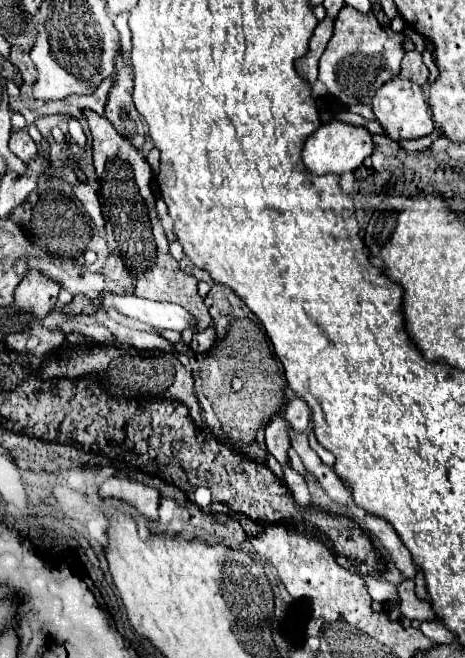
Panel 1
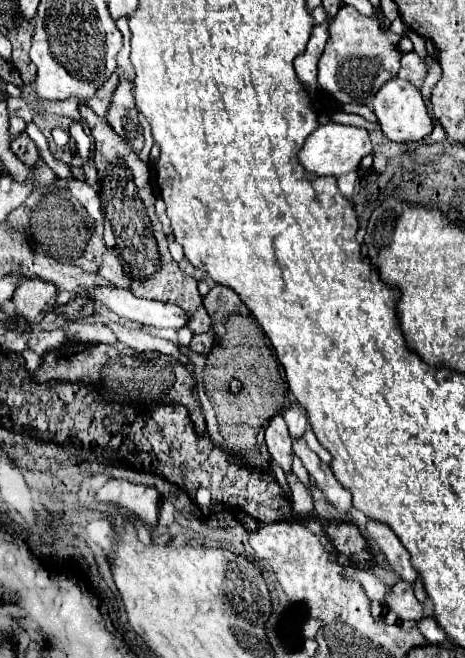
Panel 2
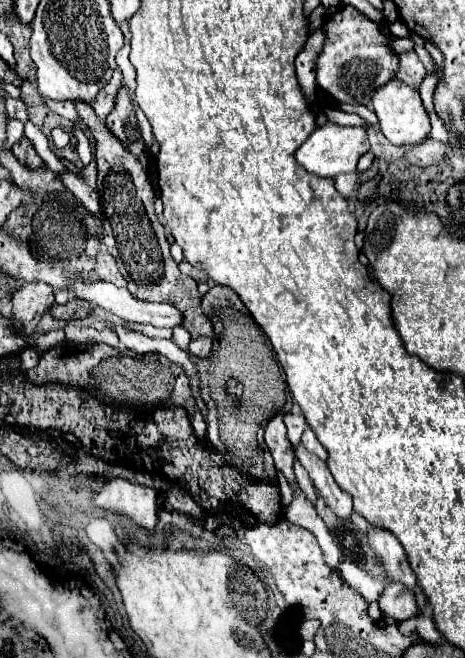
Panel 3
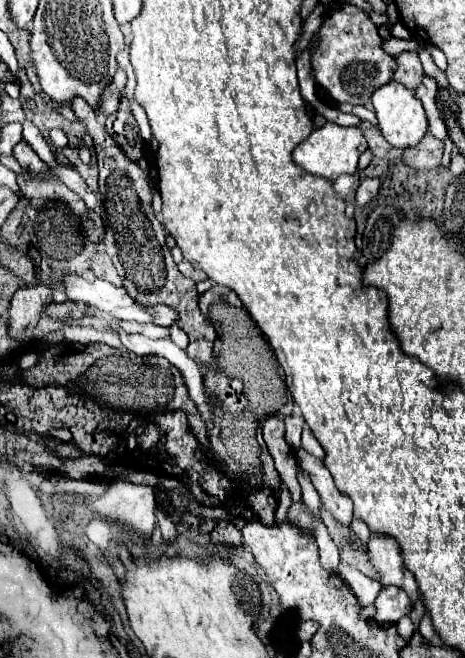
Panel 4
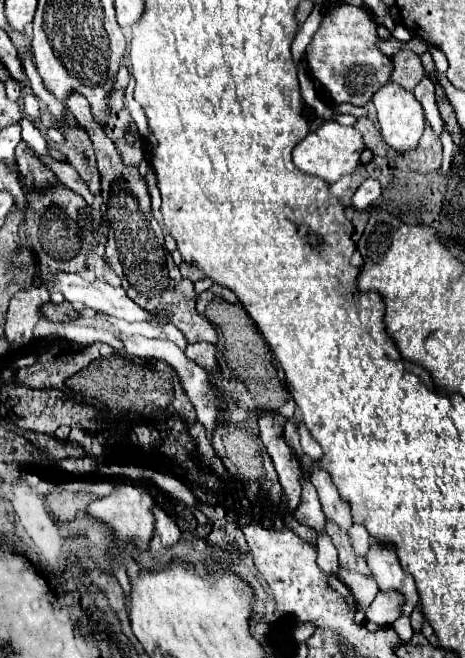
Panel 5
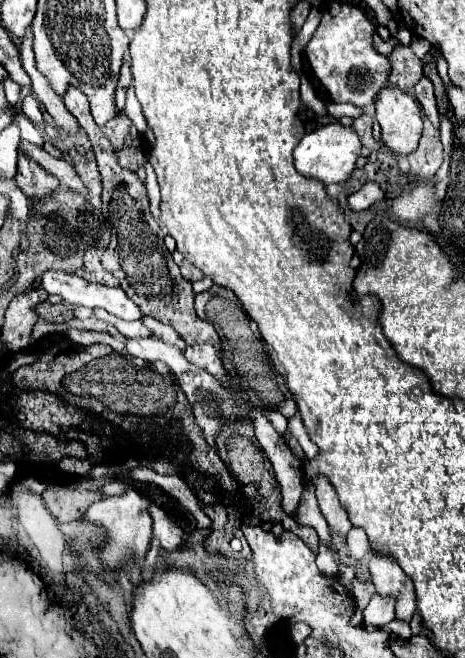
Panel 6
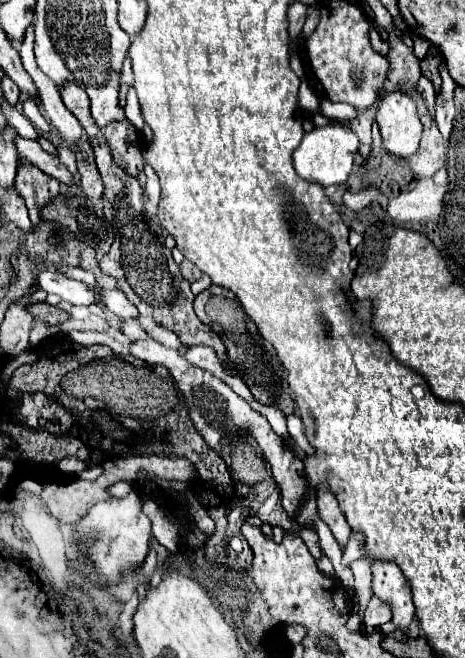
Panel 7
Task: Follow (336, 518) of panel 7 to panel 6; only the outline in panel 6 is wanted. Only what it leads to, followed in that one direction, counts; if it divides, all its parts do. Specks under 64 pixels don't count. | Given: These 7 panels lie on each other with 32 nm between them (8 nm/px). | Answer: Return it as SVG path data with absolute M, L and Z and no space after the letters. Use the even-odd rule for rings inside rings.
M316 476L314 478L314 486L316 486L316 496L318 496L318 504L320 510L326 518L326 522L340 534L348 534L348 530L352 528L348 512L344 510L344 506L338 500L338 494L334 490L334 486L328 482L326 476Z

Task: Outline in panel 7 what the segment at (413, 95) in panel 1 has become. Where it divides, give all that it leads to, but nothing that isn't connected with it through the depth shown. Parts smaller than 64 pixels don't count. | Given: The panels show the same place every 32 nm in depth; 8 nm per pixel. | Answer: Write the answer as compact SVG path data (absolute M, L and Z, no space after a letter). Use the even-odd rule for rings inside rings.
M386 92L378 100L376 122L380 126L384 148L398 156L408 158L418 150L422 124L416 104L404 92Z

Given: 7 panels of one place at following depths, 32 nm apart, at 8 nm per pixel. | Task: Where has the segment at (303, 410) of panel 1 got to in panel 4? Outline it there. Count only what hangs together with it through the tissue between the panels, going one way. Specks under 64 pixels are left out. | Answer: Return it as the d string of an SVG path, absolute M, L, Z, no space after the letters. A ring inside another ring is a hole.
M292 414L292 416L286 416L284 418L284 424L286 424L286 440L288 444L298 450L300 448L300 434L302 434L302 428L304 428L304 418L302 414Z

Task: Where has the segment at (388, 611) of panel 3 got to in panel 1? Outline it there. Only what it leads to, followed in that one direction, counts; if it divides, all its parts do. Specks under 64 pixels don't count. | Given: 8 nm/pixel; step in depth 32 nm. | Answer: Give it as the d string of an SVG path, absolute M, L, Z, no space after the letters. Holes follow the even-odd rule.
M404 580L398 586L398 596L400 596L400 614L404 614L408 620L438 620L436 612L432 610L428 600L420 600L414 592L414 582L412 580Z

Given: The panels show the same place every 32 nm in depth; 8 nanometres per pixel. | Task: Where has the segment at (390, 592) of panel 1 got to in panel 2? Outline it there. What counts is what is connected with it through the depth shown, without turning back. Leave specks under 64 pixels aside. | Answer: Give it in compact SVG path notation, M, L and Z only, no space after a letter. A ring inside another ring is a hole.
M346 566L346 572L348 572L348 576L350 578L356 578L356 580L360 580L360 584L362 584L362 588L366 590L366 594L368 594L368 598L370 600L376 600L376 602L382 602L386 596L388 596L388 590L390 590L390 586L388 584L384 584L380 578L376 578L370 570L358 570L358 568L354 568L354 566Z

